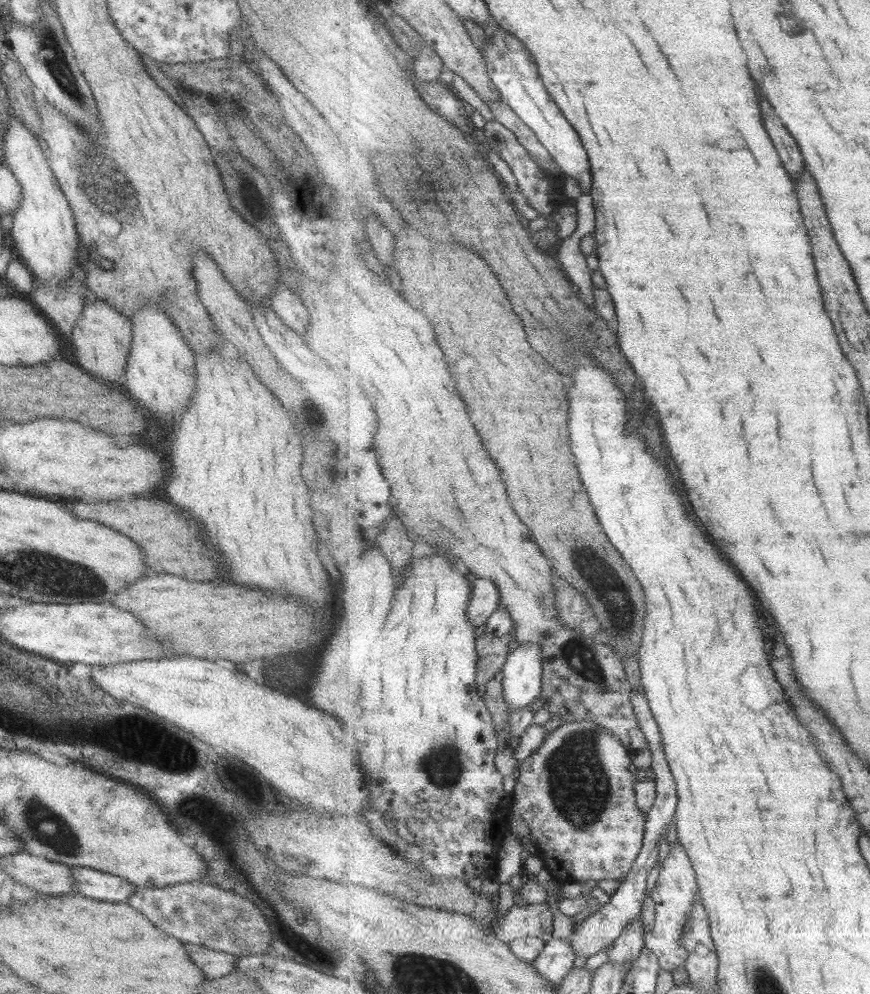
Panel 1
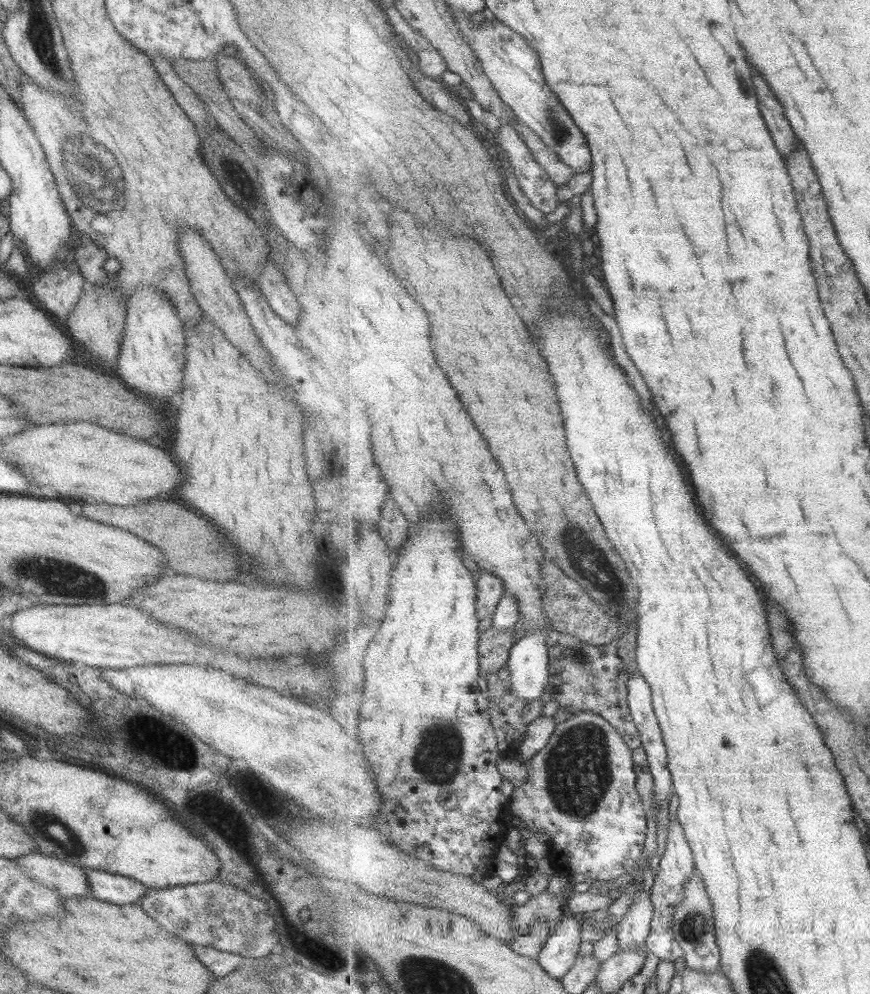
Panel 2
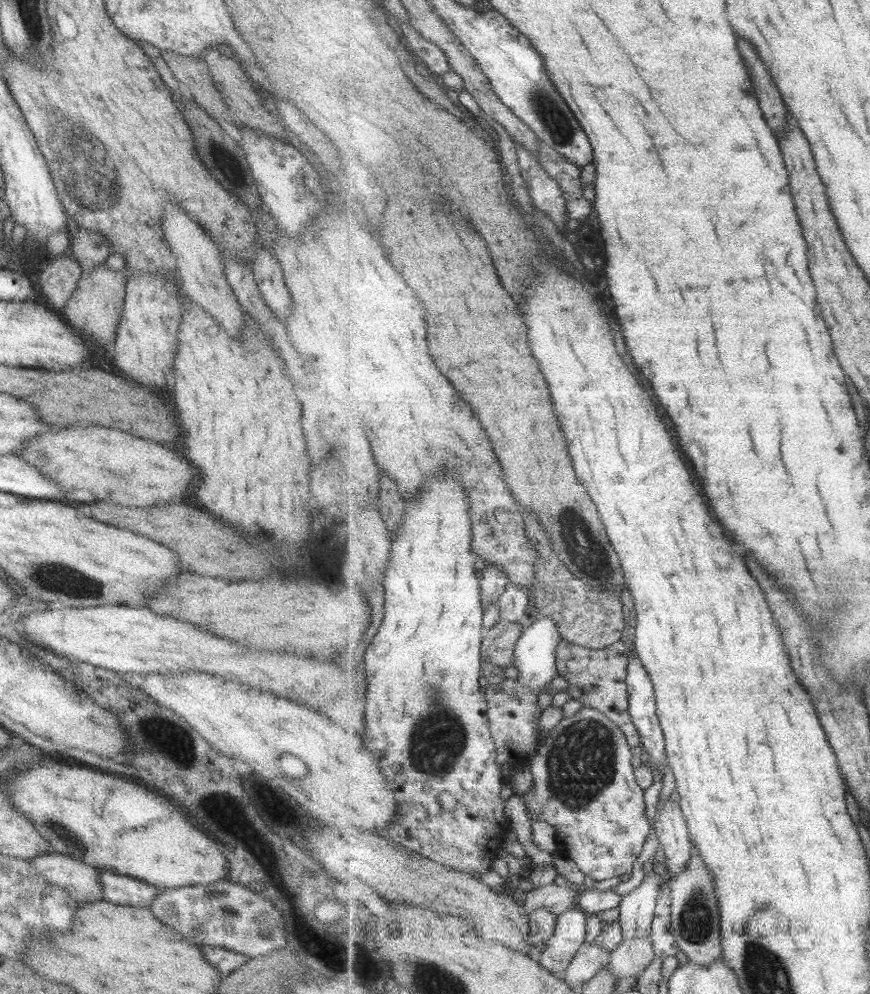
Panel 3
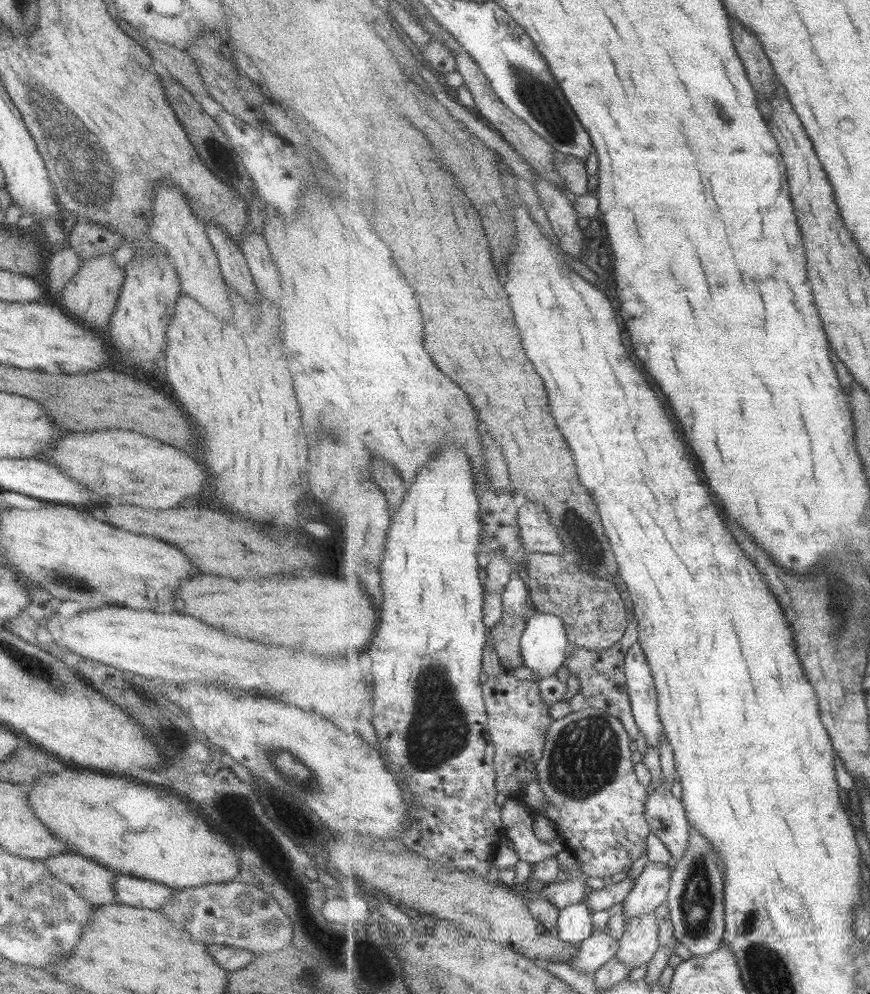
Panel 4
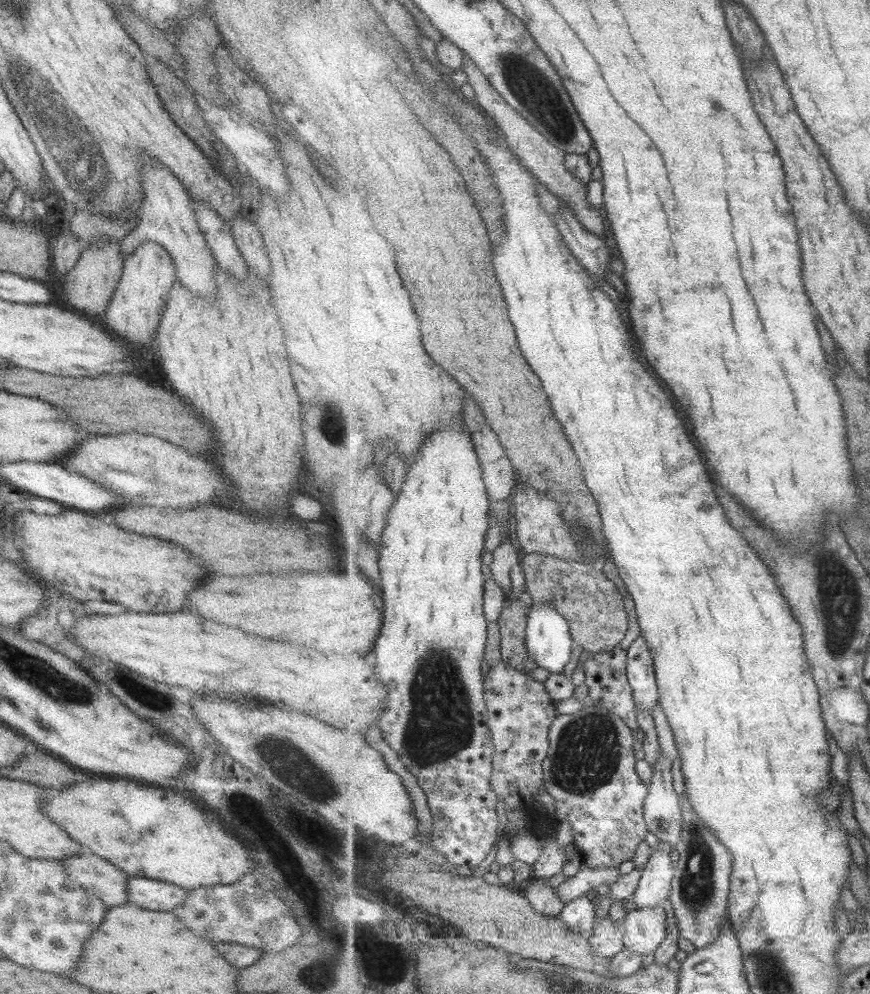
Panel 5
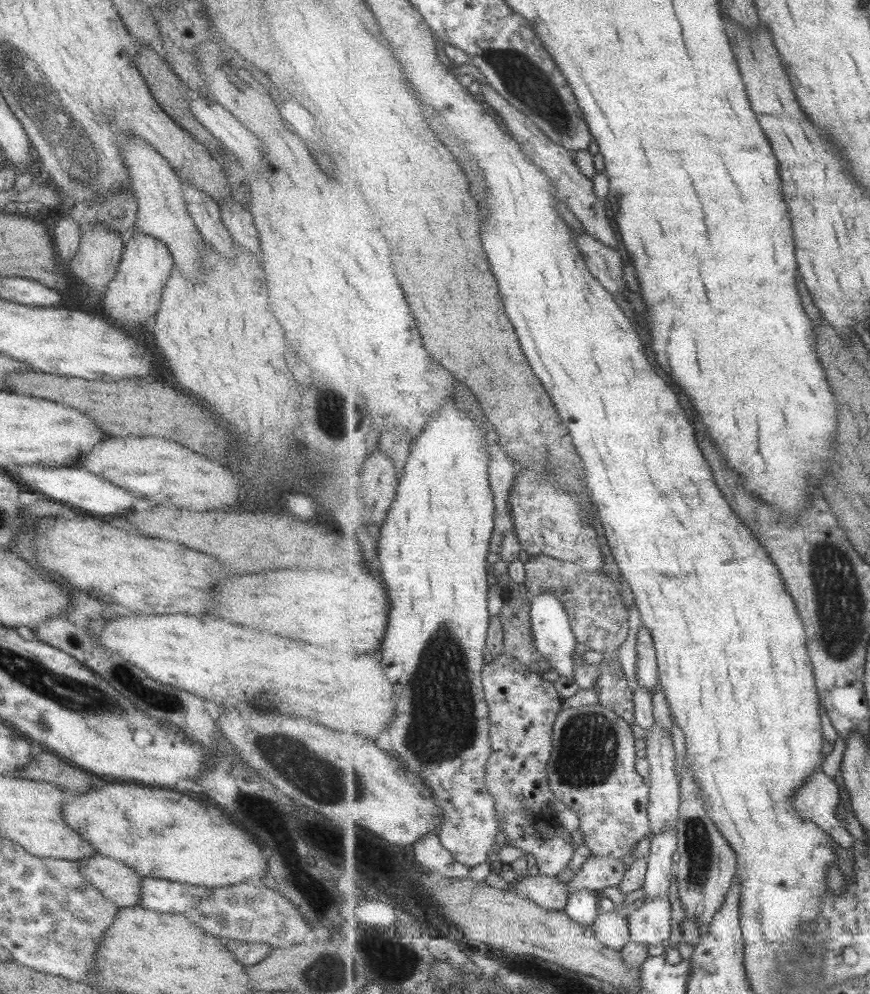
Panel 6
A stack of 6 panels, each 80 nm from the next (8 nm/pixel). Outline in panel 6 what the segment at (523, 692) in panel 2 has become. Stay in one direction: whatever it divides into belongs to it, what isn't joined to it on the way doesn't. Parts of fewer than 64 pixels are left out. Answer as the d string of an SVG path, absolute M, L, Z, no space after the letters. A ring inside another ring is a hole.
M539 594L530 597L529 601L532 603L532 631L537 650L552 664L552 668L559 675L573 677L573 652L578 640L563 603L557 595L552 594Z

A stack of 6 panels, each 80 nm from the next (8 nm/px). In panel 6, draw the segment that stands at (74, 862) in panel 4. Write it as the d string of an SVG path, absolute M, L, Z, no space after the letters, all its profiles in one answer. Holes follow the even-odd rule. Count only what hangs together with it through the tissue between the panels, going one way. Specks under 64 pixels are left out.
M102 855L78 861L82 877L117 907L140 904L140 882L142 877L128 866Z

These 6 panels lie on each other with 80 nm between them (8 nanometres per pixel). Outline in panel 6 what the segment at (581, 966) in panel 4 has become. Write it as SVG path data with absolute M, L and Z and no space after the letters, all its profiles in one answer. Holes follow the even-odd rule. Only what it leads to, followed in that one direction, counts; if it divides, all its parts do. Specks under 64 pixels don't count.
M614 910L601 912L593 926L601 944L611 950L623 950L631 941L628 917L623 917Z

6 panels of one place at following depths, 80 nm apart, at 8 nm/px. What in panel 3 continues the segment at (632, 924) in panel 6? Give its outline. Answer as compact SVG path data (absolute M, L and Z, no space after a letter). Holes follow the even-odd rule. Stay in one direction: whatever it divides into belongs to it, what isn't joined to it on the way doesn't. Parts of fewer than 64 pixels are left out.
M650 936L622 940L617 948L611 952L608 968L618 978L640 977L656 957Z

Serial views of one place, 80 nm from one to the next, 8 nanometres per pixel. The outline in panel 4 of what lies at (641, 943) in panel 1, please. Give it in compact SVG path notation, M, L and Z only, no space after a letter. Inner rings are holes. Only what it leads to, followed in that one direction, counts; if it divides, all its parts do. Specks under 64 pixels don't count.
M647 862L635 880L634 887L624 900L623 920L641 918L656 911L667 902L672 872L666 863Z

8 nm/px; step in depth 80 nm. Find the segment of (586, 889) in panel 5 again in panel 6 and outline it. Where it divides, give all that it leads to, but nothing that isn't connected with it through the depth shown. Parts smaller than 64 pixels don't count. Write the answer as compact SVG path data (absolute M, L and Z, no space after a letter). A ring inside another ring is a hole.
M592 855L568 882L570 895L580 890L599 892L609 886L617 887L627 871L623 858L617 859L611 856L601 858Z

